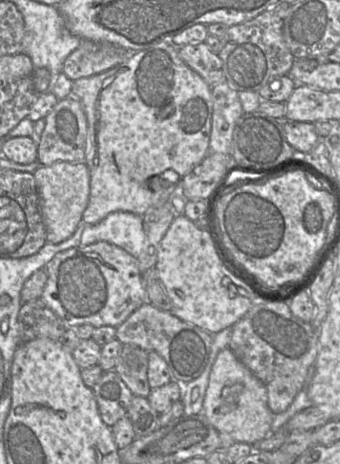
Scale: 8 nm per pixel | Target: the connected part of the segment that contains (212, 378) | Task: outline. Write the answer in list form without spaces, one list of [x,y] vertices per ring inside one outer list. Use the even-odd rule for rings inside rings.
[[[226,347],[222,349],[212,366],[206,389],[202,414],[221,434],[222,448],[233,443],[253,445],[271,432],[275,414],[268,407],[265,385]]]

